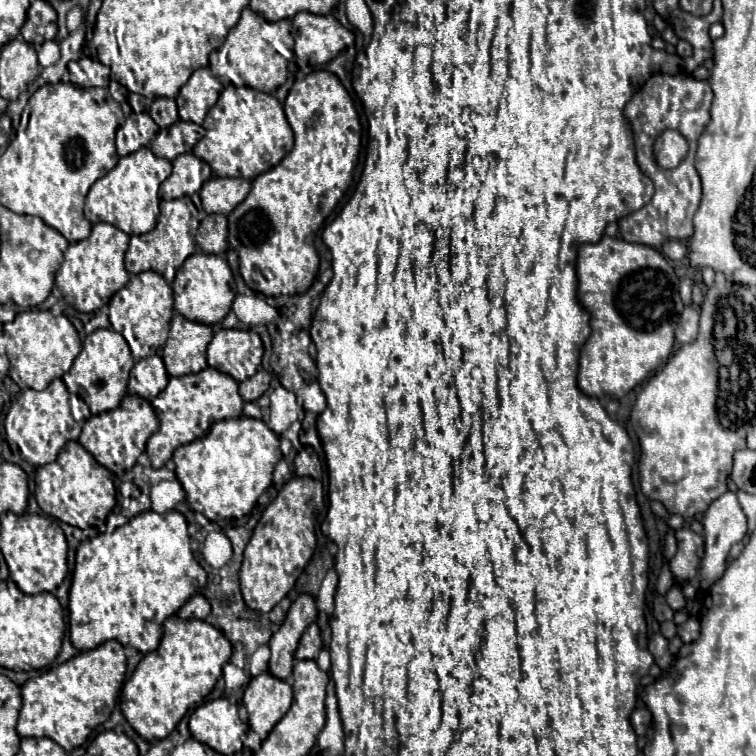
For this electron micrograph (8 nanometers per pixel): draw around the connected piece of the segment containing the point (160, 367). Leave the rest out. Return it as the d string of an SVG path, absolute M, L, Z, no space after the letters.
M148 356L138 360L130 372L128 393L142 396L146 400L154 400L168 384L170 376L160 356Z

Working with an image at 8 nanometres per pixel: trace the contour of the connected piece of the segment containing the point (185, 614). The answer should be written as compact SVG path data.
M194 594L180 610L178 610L178 616L188 620L188 618L200 618L204 620L206 616L210 614L210 602L202 596L202 594Z

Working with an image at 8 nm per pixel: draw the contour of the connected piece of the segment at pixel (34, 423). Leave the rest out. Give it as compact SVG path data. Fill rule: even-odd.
M56 378L56 380L54 380L46 390L42 390L42 392L26 390L26 392L20 394L20 398L12 404L10 412L6 414L4 419L6 440L10 450L12 450L16 456L20 456L20 458L22 456L22 458L26 460L24 462L28 464L28 470L34 471L31 477L33 478L35 475L35 468L33 466L44 466L44 464L50 464L52 460L56 460L58 452L64 448L66 442L79 438L82 427L90 416L89 408L82 398L70 394L66 388L66 384L64 384L60 378Z

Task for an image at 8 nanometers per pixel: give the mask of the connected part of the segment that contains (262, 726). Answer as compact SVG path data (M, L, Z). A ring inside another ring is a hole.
M268 672L252 678L244 690L244 706L250 728L264 740L276 722L288 712L292 704L292 688L288 682L274 678Z

